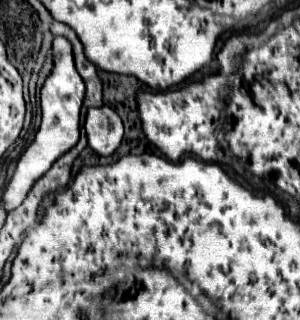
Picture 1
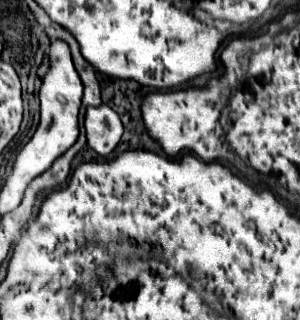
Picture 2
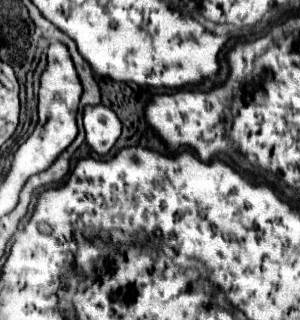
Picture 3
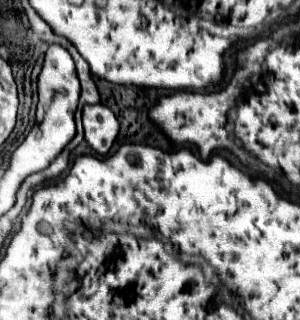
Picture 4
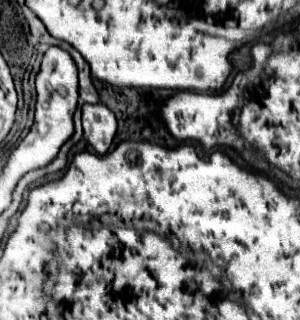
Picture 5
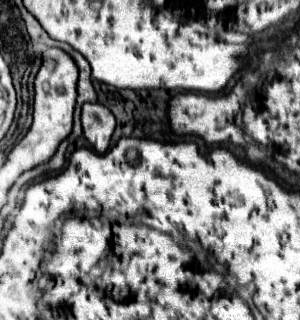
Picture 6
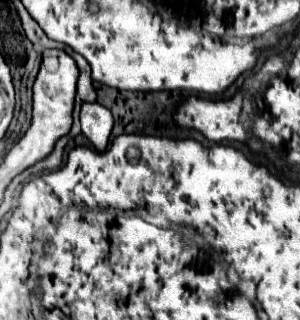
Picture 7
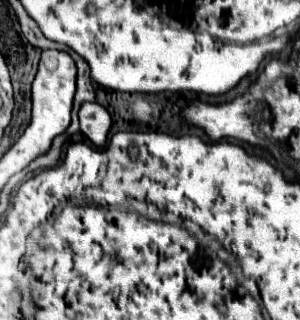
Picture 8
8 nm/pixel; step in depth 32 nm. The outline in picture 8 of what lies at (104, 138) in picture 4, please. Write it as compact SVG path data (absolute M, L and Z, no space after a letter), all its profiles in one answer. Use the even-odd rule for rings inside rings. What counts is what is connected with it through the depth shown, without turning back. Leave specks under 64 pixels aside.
M96 102L82 104L82 108L80 108L80 130L96 148L106 146L110 128L112 128L112 116L104 106L100 106Z

